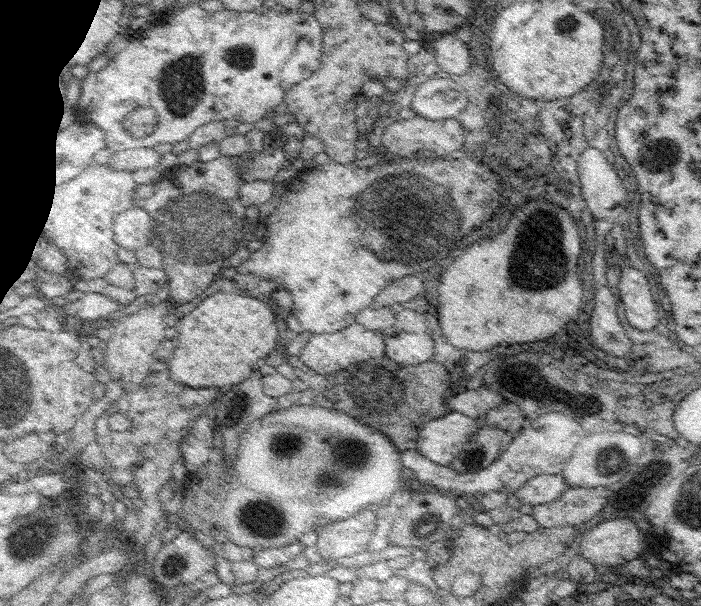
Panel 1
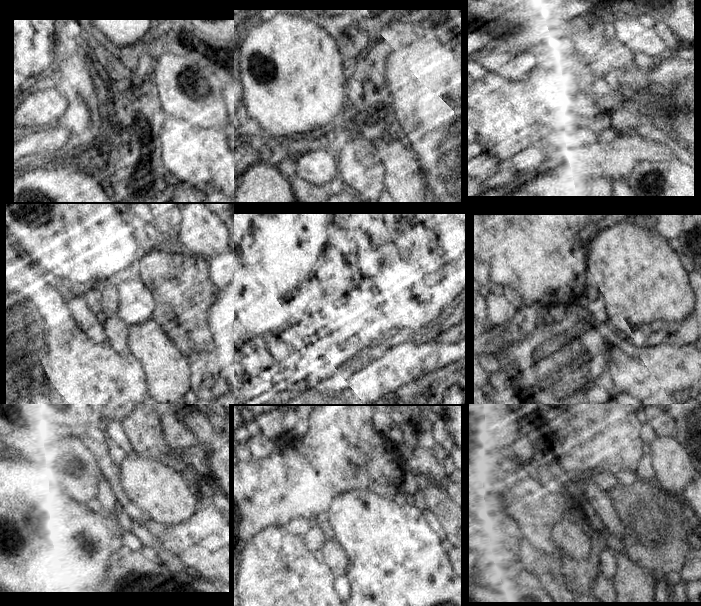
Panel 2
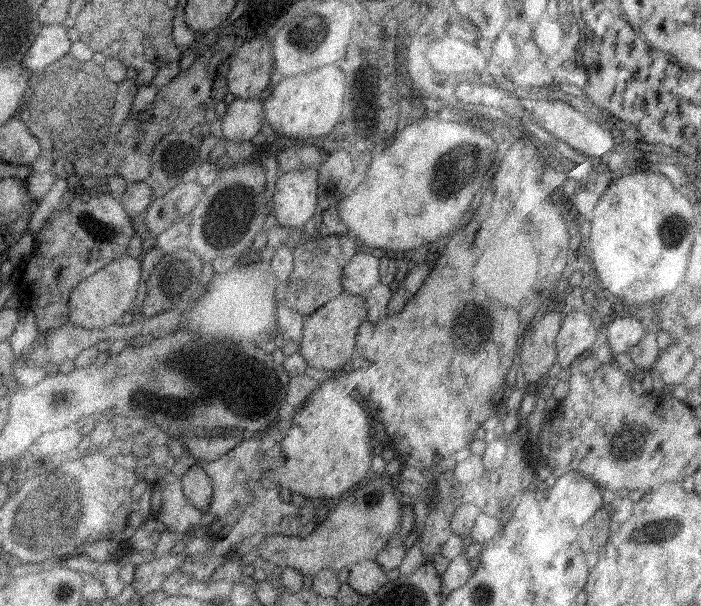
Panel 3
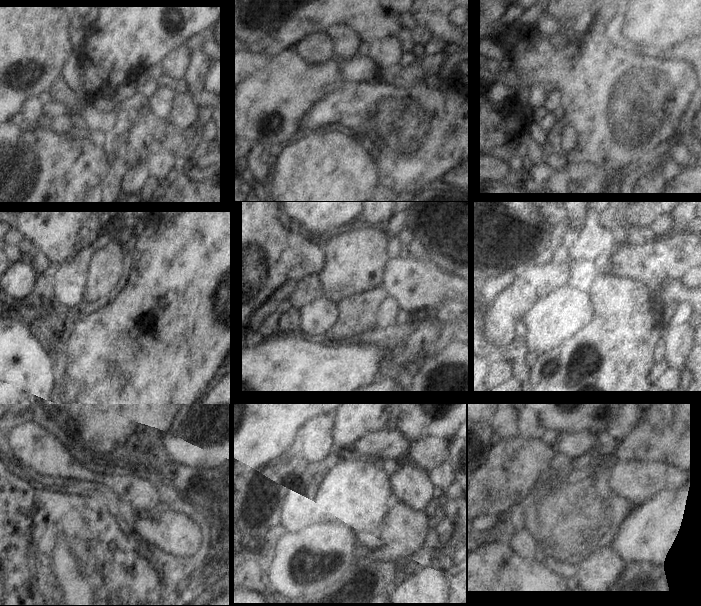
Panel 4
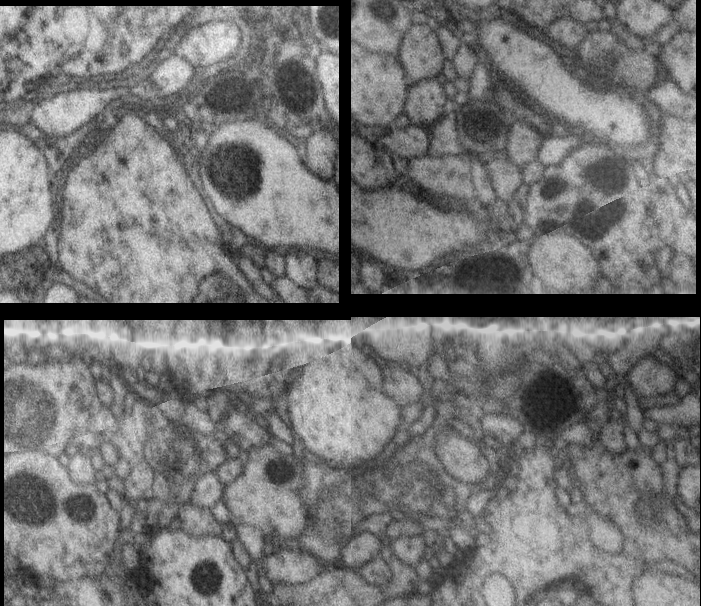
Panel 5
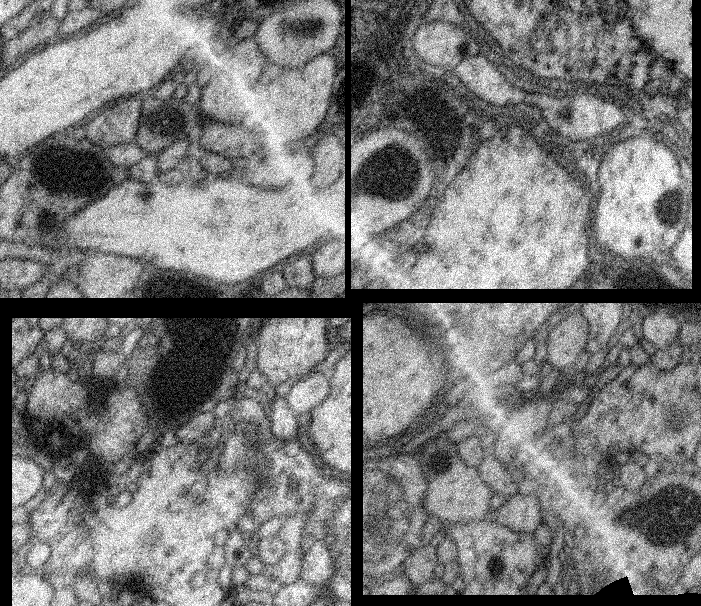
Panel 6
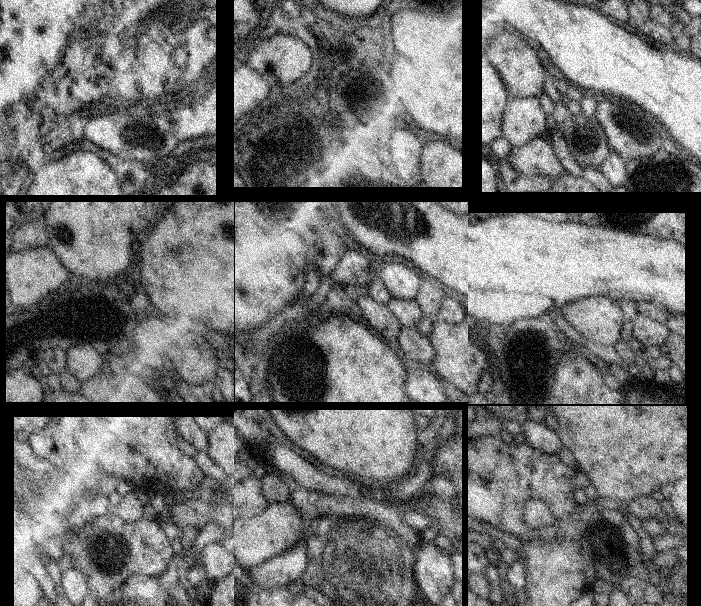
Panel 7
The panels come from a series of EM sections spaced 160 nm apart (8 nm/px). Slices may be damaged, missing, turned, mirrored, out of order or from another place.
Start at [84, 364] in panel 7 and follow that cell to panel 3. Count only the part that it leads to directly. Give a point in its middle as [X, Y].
[622, 334]

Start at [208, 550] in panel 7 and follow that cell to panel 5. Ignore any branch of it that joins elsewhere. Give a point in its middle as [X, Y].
[195, 520]

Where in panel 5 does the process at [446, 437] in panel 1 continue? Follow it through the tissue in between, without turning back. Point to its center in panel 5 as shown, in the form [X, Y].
[368, 167]

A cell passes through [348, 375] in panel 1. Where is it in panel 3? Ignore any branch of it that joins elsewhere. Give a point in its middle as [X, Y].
[316, 280]

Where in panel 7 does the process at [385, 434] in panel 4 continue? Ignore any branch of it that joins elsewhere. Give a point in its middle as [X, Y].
[536, 158]

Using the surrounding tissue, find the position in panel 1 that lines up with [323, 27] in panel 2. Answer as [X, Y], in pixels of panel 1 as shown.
[587, 102]

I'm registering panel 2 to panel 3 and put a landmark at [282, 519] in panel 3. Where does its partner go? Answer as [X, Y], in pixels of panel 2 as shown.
[656, 335]

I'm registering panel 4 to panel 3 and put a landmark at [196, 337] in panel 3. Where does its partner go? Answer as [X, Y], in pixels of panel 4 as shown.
[486, 267]

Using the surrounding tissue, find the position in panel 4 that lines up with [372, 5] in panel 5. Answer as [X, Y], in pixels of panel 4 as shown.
[325, 569]

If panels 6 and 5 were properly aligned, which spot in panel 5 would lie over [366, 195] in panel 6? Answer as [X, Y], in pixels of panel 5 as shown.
[276, 194]

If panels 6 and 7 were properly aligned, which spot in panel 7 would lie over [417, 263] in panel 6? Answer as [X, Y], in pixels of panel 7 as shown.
[321, 284]

